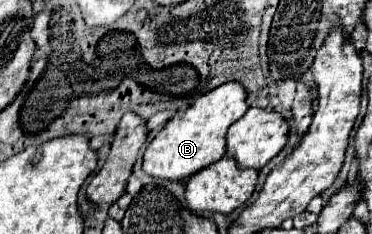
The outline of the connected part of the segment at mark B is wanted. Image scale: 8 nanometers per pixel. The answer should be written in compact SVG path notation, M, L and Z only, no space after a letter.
M226 82L216 90L198 96L192 106L188 106L184 112L176 112L152 138L142 158L142 170L154 178L186 180L198 170L214 164L214 160L220 160L226 154L228 126L242 118L246 110L246 90L238 82Z

